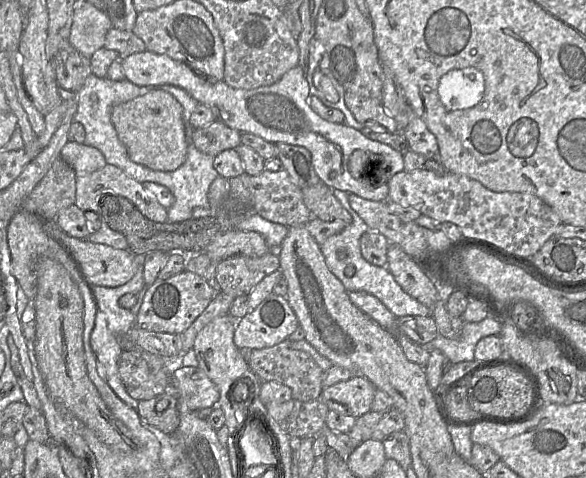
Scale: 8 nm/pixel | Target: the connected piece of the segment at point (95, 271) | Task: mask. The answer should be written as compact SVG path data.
M48 221L48 234L61 246L82 270L86 280L93 286L118 287L129 282L136 273L136 259L128 249L115 249L104 244L97 244L87 239L79 239L66 234L54 221Z

